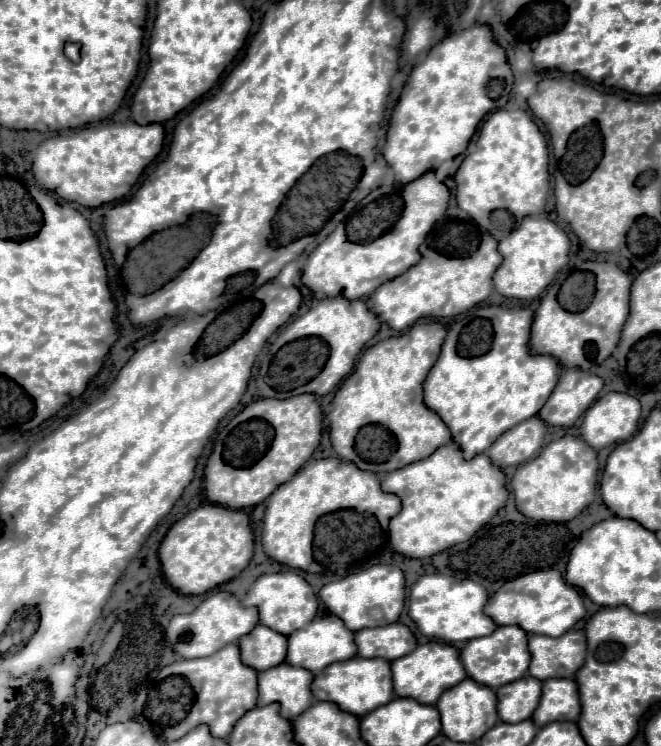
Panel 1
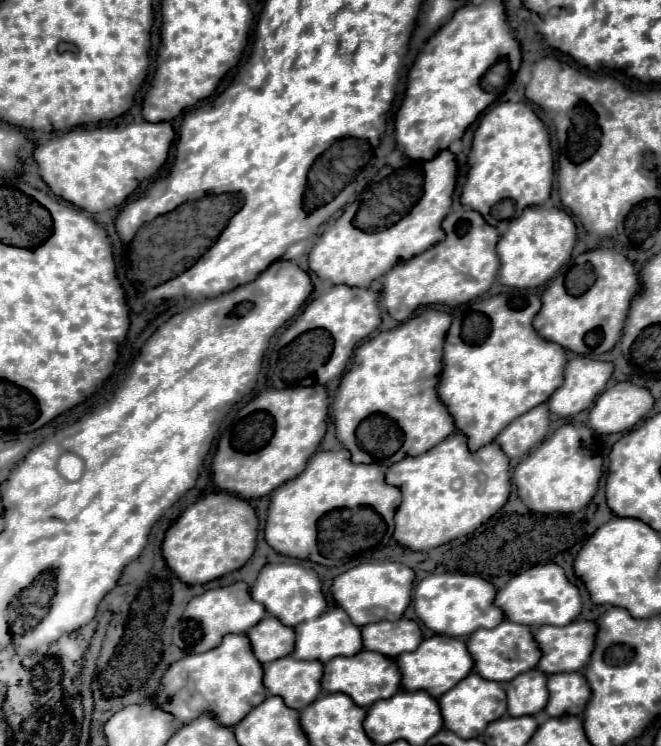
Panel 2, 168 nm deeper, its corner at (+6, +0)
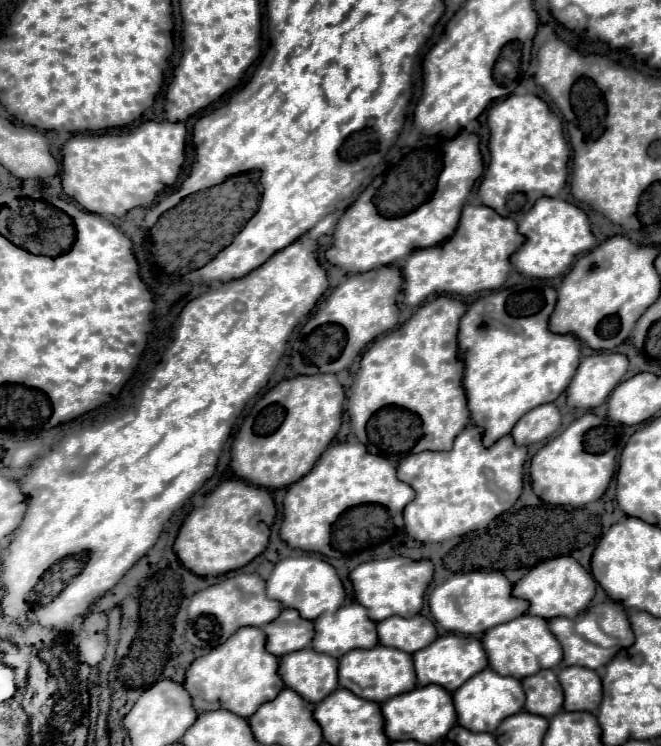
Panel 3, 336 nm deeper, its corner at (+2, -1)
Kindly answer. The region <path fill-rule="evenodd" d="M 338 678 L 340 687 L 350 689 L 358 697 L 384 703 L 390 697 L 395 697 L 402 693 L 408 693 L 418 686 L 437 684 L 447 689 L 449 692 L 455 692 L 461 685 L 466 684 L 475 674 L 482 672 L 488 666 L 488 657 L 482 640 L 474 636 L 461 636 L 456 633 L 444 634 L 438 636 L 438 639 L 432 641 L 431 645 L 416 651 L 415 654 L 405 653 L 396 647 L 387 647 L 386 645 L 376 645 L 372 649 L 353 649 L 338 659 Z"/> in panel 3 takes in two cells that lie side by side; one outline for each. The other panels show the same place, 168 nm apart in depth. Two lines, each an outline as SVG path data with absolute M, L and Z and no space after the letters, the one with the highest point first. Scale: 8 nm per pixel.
M450 632L438 636L438 639L432 641L431 645L416 651L415 654L412 654L412 660L418 686L437 684L449 692L455 692L471 677L482 672L488 666L487 652L485 652L480 638L461 636Z
M376 645L372 649L353 649L338 659L338 678L340 687L350 689L358 697L384 703L390 697L408 693L418 687L412 654L396 647Z

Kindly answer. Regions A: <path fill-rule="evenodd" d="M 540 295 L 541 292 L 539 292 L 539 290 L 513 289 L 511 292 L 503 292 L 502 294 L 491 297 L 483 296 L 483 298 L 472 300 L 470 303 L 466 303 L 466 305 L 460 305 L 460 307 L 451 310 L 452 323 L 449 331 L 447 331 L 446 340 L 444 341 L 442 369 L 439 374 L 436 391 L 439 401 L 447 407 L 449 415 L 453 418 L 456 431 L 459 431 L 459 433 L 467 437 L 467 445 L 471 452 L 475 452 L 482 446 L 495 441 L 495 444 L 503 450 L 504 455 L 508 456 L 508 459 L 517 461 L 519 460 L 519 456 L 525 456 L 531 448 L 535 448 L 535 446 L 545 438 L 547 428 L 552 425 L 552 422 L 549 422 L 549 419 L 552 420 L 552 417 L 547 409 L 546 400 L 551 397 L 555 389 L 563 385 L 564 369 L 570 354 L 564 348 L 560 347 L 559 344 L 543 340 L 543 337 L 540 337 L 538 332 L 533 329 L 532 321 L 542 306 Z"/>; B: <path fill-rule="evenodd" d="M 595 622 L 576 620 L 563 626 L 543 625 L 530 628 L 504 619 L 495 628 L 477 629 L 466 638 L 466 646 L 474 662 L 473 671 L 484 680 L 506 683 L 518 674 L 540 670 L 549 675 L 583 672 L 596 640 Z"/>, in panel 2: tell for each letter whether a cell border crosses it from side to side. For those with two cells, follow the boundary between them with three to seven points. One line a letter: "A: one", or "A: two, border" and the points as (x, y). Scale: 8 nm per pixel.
A: two, border (545, 403), (535, 405), (513, 419), (494, 440)
B: two, border (532, 628), (531, 635), (540, 652), (536, 668)

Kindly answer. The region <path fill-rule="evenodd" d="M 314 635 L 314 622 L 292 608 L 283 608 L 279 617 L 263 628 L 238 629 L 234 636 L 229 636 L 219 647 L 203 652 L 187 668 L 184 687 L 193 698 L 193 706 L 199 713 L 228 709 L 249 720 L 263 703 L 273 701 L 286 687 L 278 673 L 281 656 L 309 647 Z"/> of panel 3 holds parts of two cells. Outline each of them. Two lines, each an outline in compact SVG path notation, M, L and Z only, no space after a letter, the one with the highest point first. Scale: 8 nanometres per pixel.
M283 608L279 617L264 625L262 631L267 636L267 652L278 658L309 647L315 635L314 622L292 608Z
M243 627L219 647L203 652L202 656L191 663L186 671L184 687L191 694L197 712L228 709L249 720L263 703L279 696L286 687L278 673L280 658L267 652L266 640L262 628Z

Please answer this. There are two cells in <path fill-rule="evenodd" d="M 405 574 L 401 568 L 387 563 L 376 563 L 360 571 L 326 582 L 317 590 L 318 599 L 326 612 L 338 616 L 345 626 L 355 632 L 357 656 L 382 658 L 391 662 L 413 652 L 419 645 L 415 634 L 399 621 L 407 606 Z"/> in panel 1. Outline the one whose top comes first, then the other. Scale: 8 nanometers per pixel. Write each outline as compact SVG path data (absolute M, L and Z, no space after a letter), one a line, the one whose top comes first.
M376 563L360 571L326 582L317 590L318 599L326 612L338 616L352 632L363 628L386 626L399 621L407 606L405 574L401 568L387 563Z
M400 621L355 632L357 656L391 662L413 652L419 645L415 634Z

